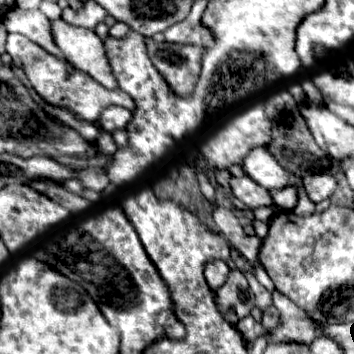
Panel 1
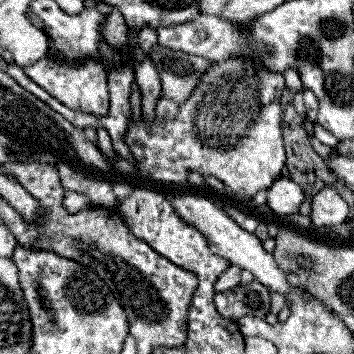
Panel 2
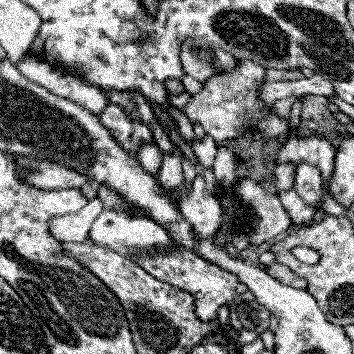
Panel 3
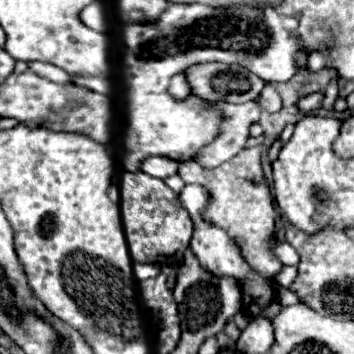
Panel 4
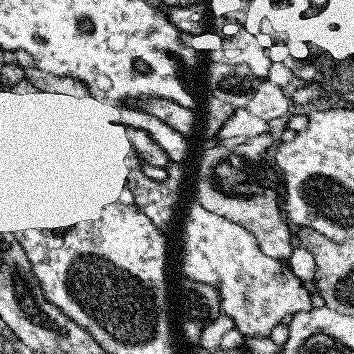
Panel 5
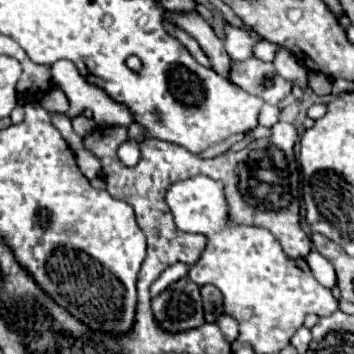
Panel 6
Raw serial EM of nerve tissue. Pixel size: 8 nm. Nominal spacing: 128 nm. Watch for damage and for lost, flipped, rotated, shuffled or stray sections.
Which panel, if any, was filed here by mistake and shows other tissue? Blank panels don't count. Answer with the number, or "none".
none

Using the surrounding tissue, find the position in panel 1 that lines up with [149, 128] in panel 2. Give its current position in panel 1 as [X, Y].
[176, 126]

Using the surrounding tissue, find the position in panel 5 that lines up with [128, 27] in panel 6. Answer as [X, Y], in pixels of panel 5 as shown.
[137, 31]

